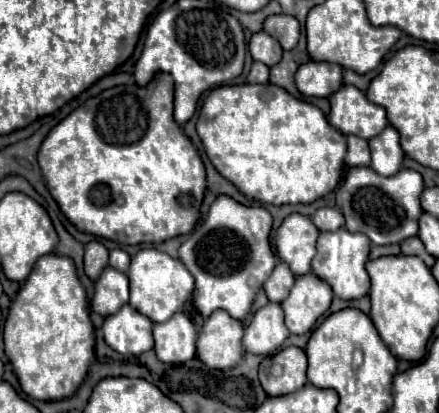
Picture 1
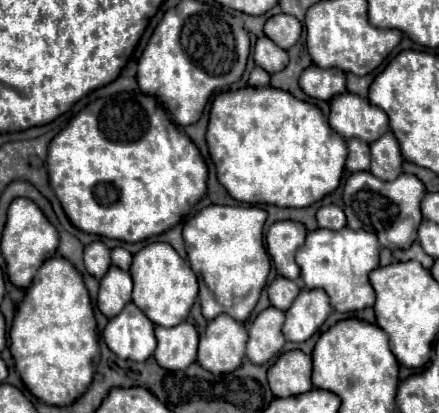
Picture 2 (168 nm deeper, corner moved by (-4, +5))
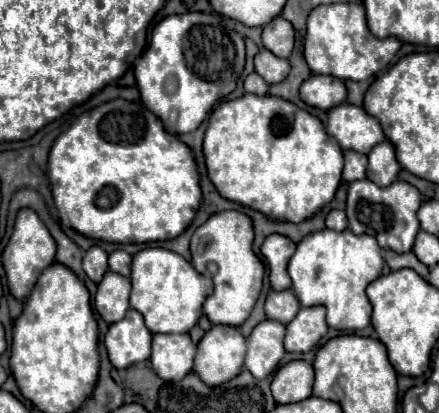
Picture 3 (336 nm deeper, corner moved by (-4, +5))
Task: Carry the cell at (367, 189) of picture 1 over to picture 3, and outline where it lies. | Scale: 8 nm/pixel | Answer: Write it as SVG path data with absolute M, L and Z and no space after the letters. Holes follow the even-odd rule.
M368 178L356 180L356 182L350 182L350 186L348 186L348 198L346 198L348 226L356 234L376 236L380 240L382 248L394 248L396 252L410 252L412 244L414 244L414 238L420 230L418 216L416 216L420 204L422 204L422 196L420 196L418 188L408 184L408 182L396 180L390 186L380 188ZM392 236L396 236L400 240L400 242L396 242L398 248L392 246L392 242L390 242Z

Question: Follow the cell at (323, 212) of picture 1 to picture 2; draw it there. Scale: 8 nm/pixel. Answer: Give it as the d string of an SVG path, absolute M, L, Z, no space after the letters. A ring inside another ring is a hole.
M330 204L330 206L322 206L316 214L318 226L320 228L328 228L328 230L340 230L346 226L346 216L342 212L342 208Z

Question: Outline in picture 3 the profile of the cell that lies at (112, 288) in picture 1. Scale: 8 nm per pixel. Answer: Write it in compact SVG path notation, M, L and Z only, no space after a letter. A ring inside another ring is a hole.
M108 270L104 274L104 280L98 284L94 306L98 314L104 318L104 322L112 324L124 318L124 312L128 310L128 296L130 296L130 280L126 276Z

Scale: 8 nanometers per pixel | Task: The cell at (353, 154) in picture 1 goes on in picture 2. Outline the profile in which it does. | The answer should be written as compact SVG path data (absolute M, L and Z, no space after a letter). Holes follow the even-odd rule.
M348 140L348 172L362 172L370 168L370 148L362 140Z

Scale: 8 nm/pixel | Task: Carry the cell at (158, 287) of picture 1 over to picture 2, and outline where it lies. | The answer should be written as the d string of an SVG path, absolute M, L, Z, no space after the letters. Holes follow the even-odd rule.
M152 242L133 255L130 267L133 280L132 302L152 320L156 326L172 328L190 316L190 308L198 296L198 280L190 264L178 256L178 252L164 242Z

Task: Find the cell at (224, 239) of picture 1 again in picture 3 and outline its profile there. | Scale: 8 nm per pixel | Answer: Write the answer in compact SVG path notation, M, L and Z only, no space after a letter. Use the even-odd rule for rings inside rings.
M224 210L212 214L200 228L196 228L190 252L192 264L200 274L210 272L212 278L212 294L204 300L204 314L212 324L228 324L228 326L242 326L244 320L250 316L254 302L260 296L262 282L264 282L264 264L260 256L252 250L254 232L252 232L252 218L238 212L238 210Z

